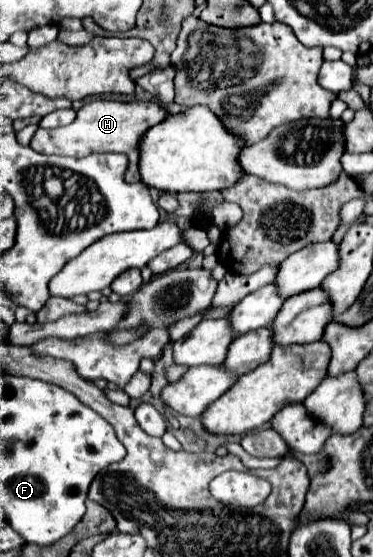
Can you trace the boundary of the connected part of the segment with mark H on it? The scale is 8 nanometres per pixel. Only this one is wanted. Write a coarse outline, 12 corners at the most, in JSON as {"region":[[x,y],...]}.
{"region":[[86,103],[66,127],[38,129],[44,155],[124,153],[140,181],[136,143],[166,117],[158,103]]}

